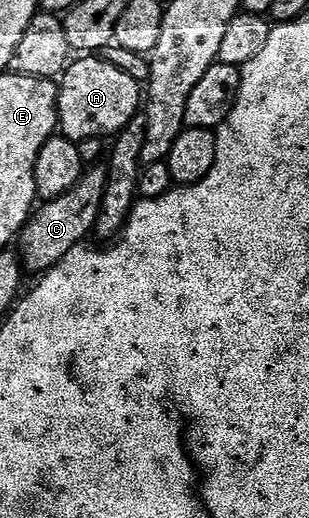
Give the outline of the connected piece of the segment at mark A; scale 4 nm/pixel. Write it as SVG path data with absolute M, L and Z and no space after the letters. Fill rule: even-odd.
M83 55L72 60L61 74L59 86L59 123L62 136L76 143L94 137L118 135L141 109L141 85L121 67L113 67L99 55Z

